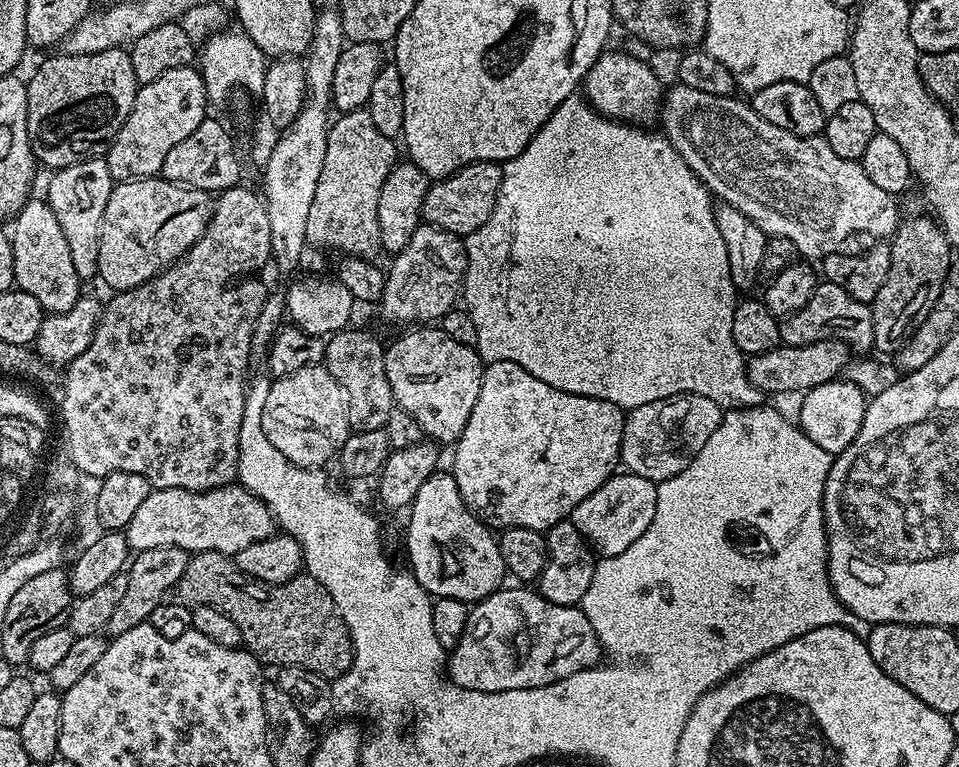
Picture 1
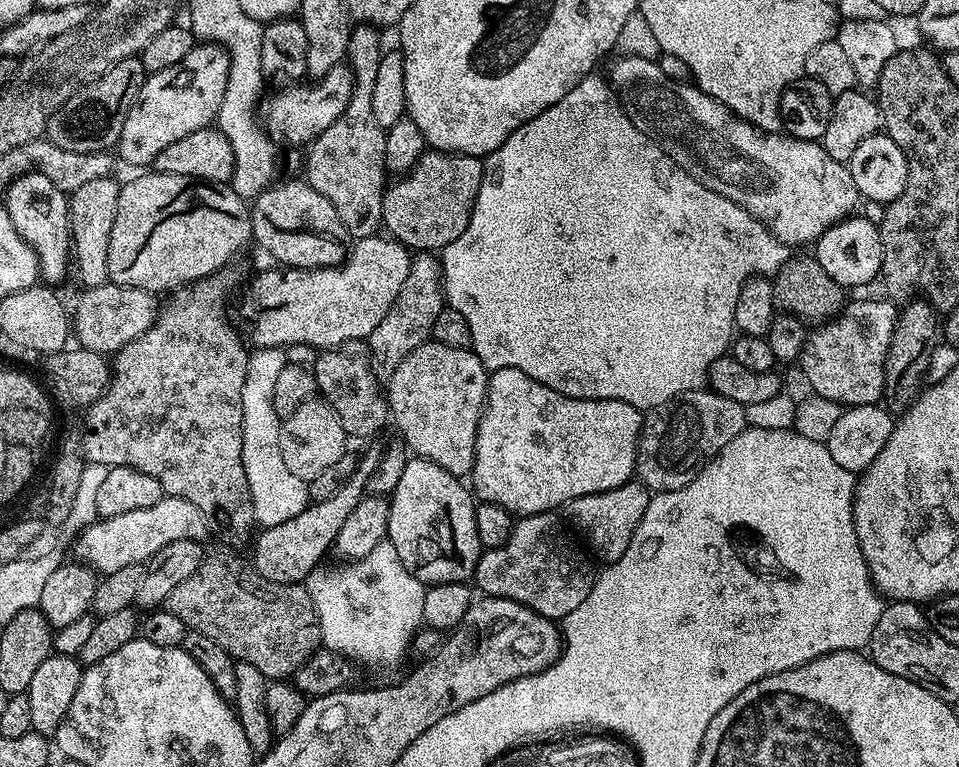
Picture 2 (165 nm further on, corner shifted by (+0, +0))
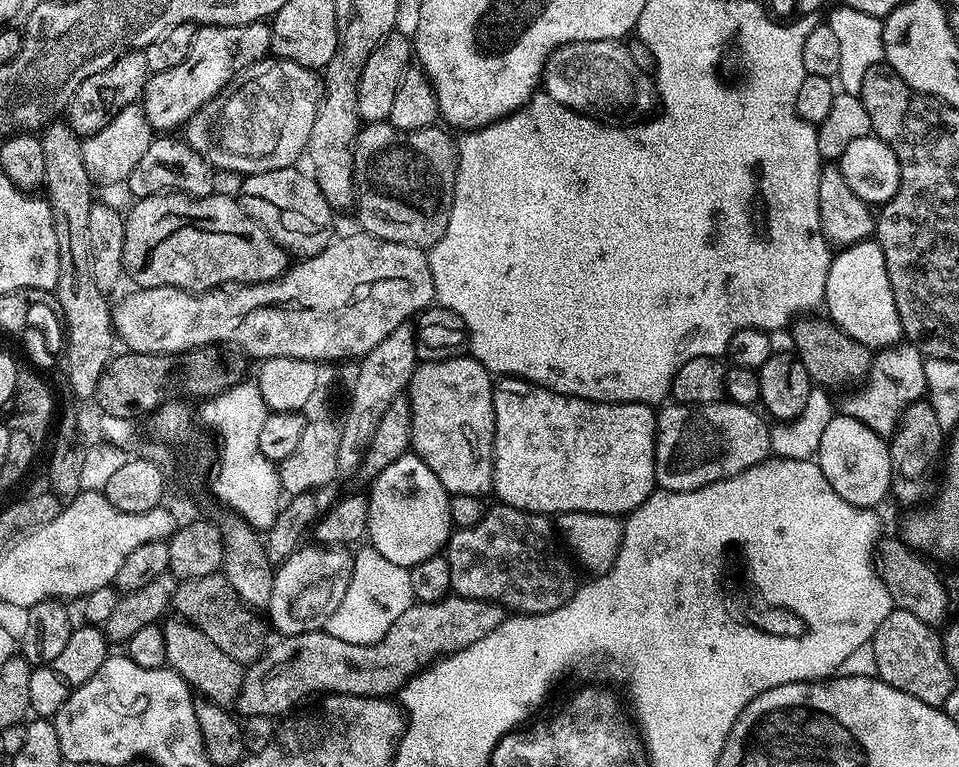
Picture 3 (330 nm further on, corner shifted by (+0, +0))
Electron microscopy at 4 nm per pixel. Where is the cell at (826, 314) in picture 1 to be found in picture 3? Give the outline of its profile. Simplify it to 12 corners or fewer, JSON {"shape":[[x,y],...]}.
{"shape":[[897,342],[873,355],[839,411],[879,436],[927,393],[925,359]]}

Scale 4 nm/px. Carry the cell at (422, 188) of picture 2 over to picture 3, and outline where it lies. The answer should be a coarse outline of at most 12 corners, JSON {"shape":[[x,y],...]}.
{"shape":[[440,126],[361,127],[363,231],[425,250],[446,234],[458,144]]}

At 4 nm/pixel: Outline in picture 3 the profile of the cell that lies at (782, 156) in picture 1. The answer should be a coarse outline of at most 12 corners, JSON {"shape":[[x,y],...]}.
{"shape":[[627,43],[554,49],[542,88],[612,122],[643,121],[653,77]]}

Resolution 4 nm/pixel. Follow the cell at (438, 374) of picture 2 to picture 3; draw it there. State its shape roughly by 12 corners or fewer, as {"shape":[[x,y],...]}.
{"shape":[[412,371],[411,451],[452,496],[493,491],[493,373]]}

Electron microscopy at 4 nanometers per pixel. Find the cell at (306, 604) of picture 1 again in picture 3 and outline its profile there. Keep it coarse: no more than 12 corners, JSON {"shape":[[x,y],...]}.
{"shape":[[222,574],[179,581],[172,608],[247,666],[265,621]]}

